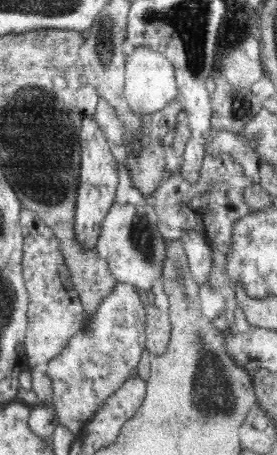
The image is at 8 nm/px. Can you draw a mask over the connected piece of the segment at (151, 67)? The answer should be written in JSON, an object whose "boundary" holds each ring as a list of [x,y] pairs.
{"boundary":[[[151,47],[133,48],[131,56],[126,58],[124,66],[124,98],[129,102],[132,112],[137,112],[139,117],[146,120],[173,102],[179,94],[175,80],[174,66],[170,60],[163,57],[157,49]]]}

